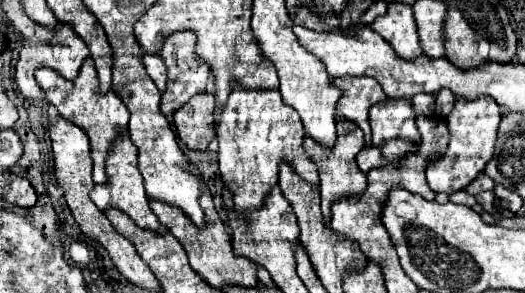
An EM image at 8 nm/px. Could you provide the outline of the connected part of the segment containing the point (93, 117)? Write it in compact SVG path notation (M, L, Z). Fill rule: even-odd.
M91 56L83 62L77 80L67 80L59 76L59 72L51 72L51 68L37 68L35 70L35 80L43 88L47 100L59 110L59 114L73 124L77 124L91 142L91 160L93 160L93 182L95 184L105 184L107 174L105 174L105 158L109 144L117 138L119 132L127 130L129 122L129 112L125 104L119 100L119 96L109 90L107 94L99 92L99 78L95 72L95 62L91 62Z

